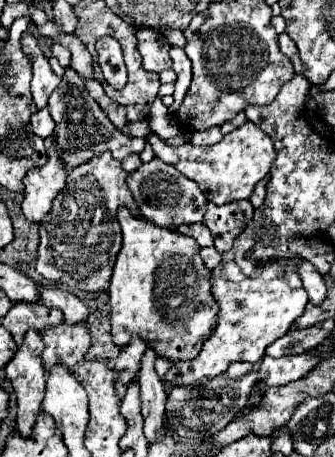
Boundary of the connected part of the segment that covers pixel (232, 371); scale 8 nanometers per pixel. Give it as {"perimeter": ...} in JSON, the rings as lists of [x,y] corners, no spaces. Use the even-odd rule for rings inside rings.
{"perimeter":[[[231,363],[229,369],[227,369],[227,375],[231,379],[239,379],[239,377],[243,377],[249,371],[253,371],[253,363]]]}

